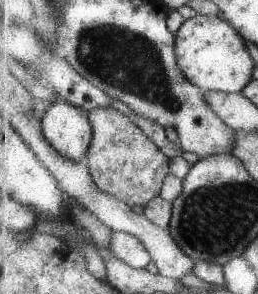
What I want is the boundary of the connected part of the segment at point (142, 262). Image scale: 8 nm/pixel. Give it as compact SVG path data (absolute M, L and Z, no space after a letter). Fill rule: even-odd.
M115 231L112 236L112 250L126 264L135 269L148 268L153 262L152 255L148 252L143 242L133 234L124 231Z

